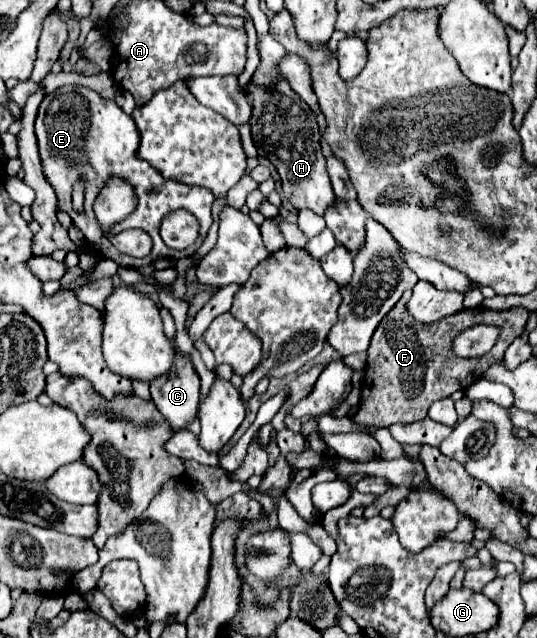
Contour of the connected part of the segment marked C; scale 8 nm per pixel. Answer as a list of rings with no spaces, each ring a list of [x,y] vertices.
[[[175,348],[175,364],[167,376],[151,380],[151,400],[169,420],[173,430],[185,428],[197,416],[199,376],[193,362]]]

